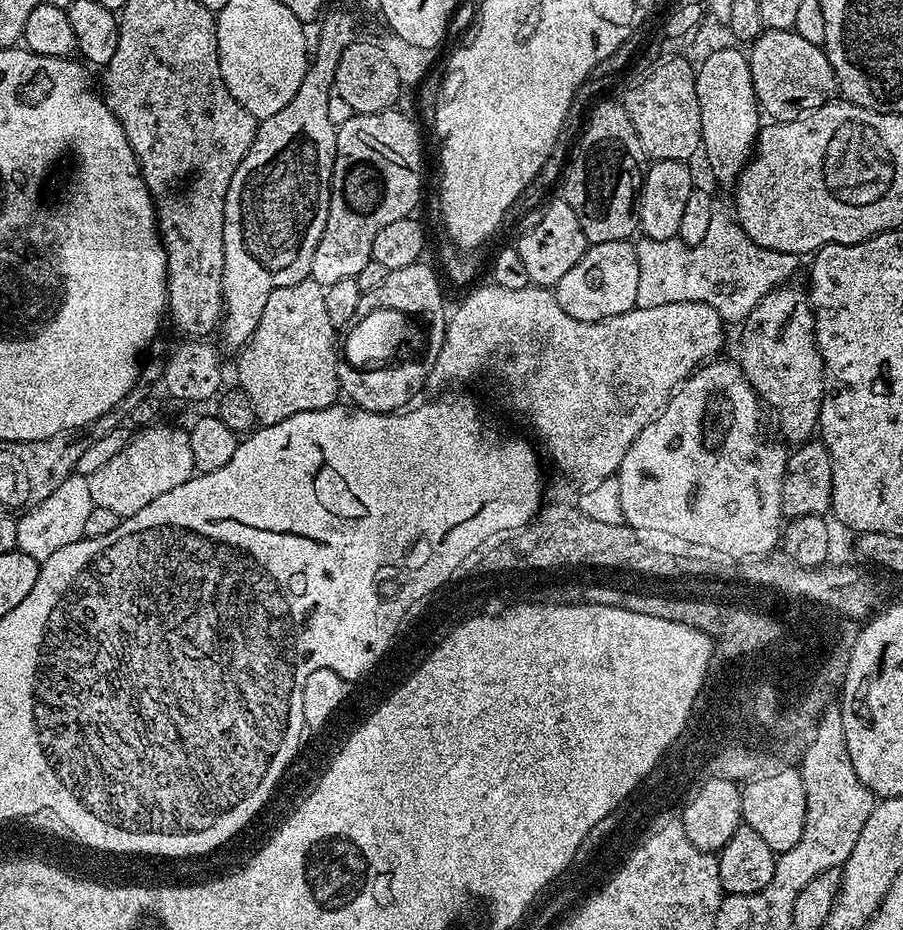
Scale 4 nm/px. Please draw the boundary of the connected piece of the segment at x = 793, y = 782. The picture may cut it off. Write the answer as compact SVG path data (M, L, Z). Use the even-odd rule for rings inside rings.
M799 767L784 769L770 778L745 783L741 794L741 818L777 854L798 846L806 826L806 786L802 786Z

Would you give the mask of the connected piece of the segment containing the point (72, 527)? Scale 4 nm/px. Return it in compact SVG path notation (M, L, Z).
M70 475L62 486L58 486L50 494L50 498L42 498L38 506L27 509L16 520L16 547L21 552L30 554L30 558L43 562L50 558L62 546L70 546L74 542L85 539L86 518L94 507L90 498L88 477Z

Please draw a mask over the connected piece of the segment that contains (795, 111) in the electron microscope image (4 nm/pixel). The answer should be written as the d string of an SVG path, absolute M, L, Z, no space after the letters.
M774 28L760 33L757 40L751 41L747 49L748 65L750 66L750 78L754 82L754 94L756 103L760 105L760 111L769 121L781 124L796 120L812 108L827 104L837 95L838 85L836 75L830 66L830 58L824 52L821 45L814 42L806 42L802 34L787 28Z

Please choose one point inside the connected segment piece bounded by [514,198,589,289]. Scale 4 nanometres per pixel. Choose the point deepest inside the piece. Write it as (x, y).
(549, 250)

